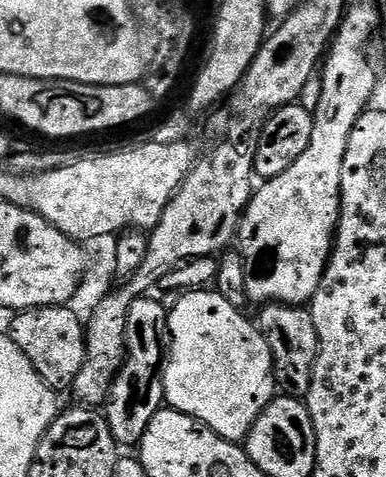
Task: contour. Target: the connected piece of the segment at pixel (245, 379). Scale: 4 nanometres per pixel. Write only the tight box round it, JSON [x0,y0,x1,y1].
[161,290,275,442]

